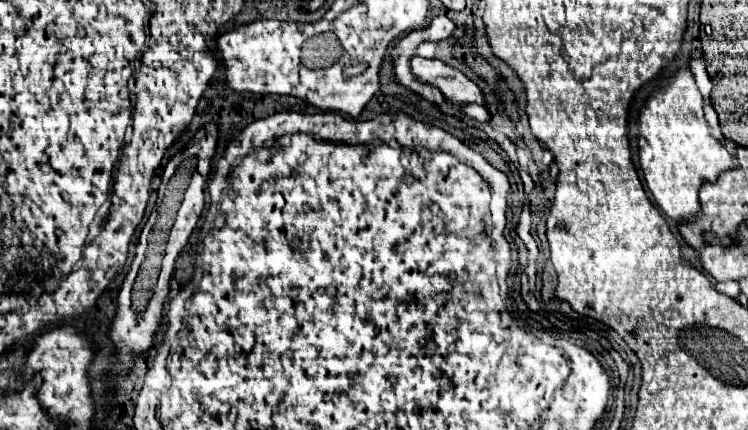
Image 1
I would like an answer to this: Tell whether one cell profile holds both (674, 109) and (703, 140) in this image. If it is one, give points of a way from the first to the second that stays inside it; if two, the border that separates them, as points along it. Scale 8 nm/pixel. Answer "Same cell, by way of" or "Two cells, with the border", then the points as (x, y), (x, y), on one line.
Same cell, by way of (685, 126)

